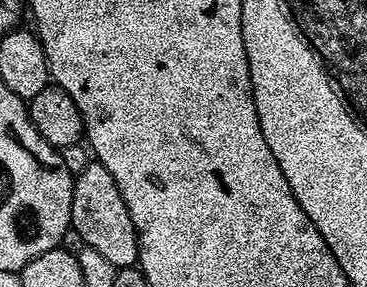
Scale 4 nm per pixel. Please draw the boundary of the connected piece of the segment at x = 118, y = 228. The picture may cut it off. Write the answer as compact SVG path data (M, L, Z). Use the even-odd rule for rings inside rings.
M96 163L85 165L73 179L73 198L71 199L71 226L83 237L86 247L99 251L107 263L116 269L131 269L138 264L139 247L137 229L131 223L127 203L111 179L111 171Z

